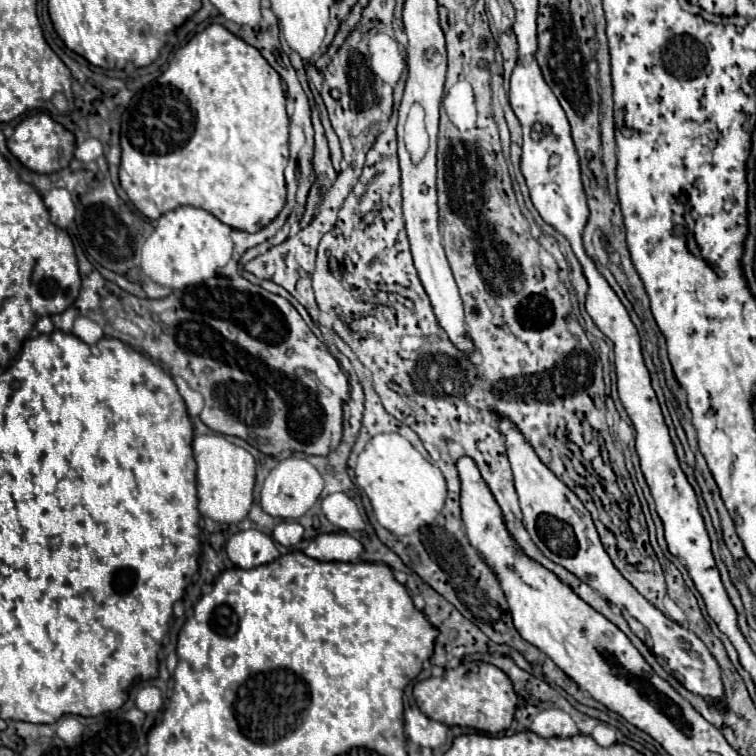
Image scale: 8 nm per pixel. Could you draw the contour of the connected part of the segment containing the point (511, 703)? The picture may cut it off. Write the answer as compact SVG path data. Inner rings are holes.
M479 662L477 672L471 670L471 666L457 666L453 670L445 670L443 676L439 678L427 678L413 688L415 702L419 710L447 726L461 726L461 728L475 728L479 732L487 734L499 734L505 732L515 714L517 706L517 696L513 690L513 684L509 682L509 676L495 668L493 664Z

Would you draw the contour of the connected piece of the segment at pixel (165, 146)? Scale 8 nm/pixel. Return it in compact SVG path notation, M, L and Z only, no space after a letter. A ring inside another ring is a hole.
M211 24L207 26L201 34L193 36L183 48L175 52L175 56L169 62L169 68L151 84L145 88L145 94L135 94L129 108L123 114L121 122L121 168L119 168L119 180L121 188L127 192L129 200L135 204L135 208L151 218L157 220L161 214L175 210L177 206L195 206L211 212L217 216L223 224L235 228L235 230L245 230L245 232L257 232L265 228L283 208L285 204L285 178L283 170L289 160L289 116L285 112L285 92L281 86L281 76L267 64L267 60L247 42L231 34L225 26L221 24Z

